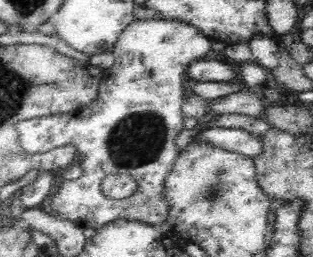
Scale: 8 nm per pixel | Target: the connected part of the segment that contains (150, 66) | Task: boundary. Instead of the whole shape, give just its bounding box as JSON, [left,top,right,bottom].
[18,19,212,229]

